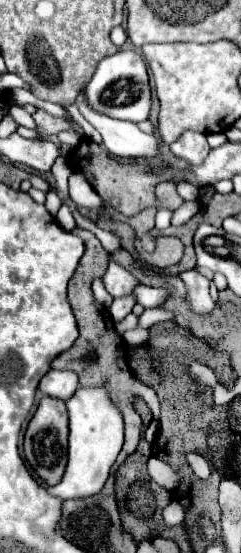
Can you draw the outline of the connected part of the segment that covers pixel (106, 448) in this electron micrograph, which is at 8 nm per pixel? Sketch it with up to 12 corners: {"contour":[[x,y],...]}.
{"contour":[[105,388],[67,400],[69,450],[47,492],[101,492],[123,446],[123,418]]}

